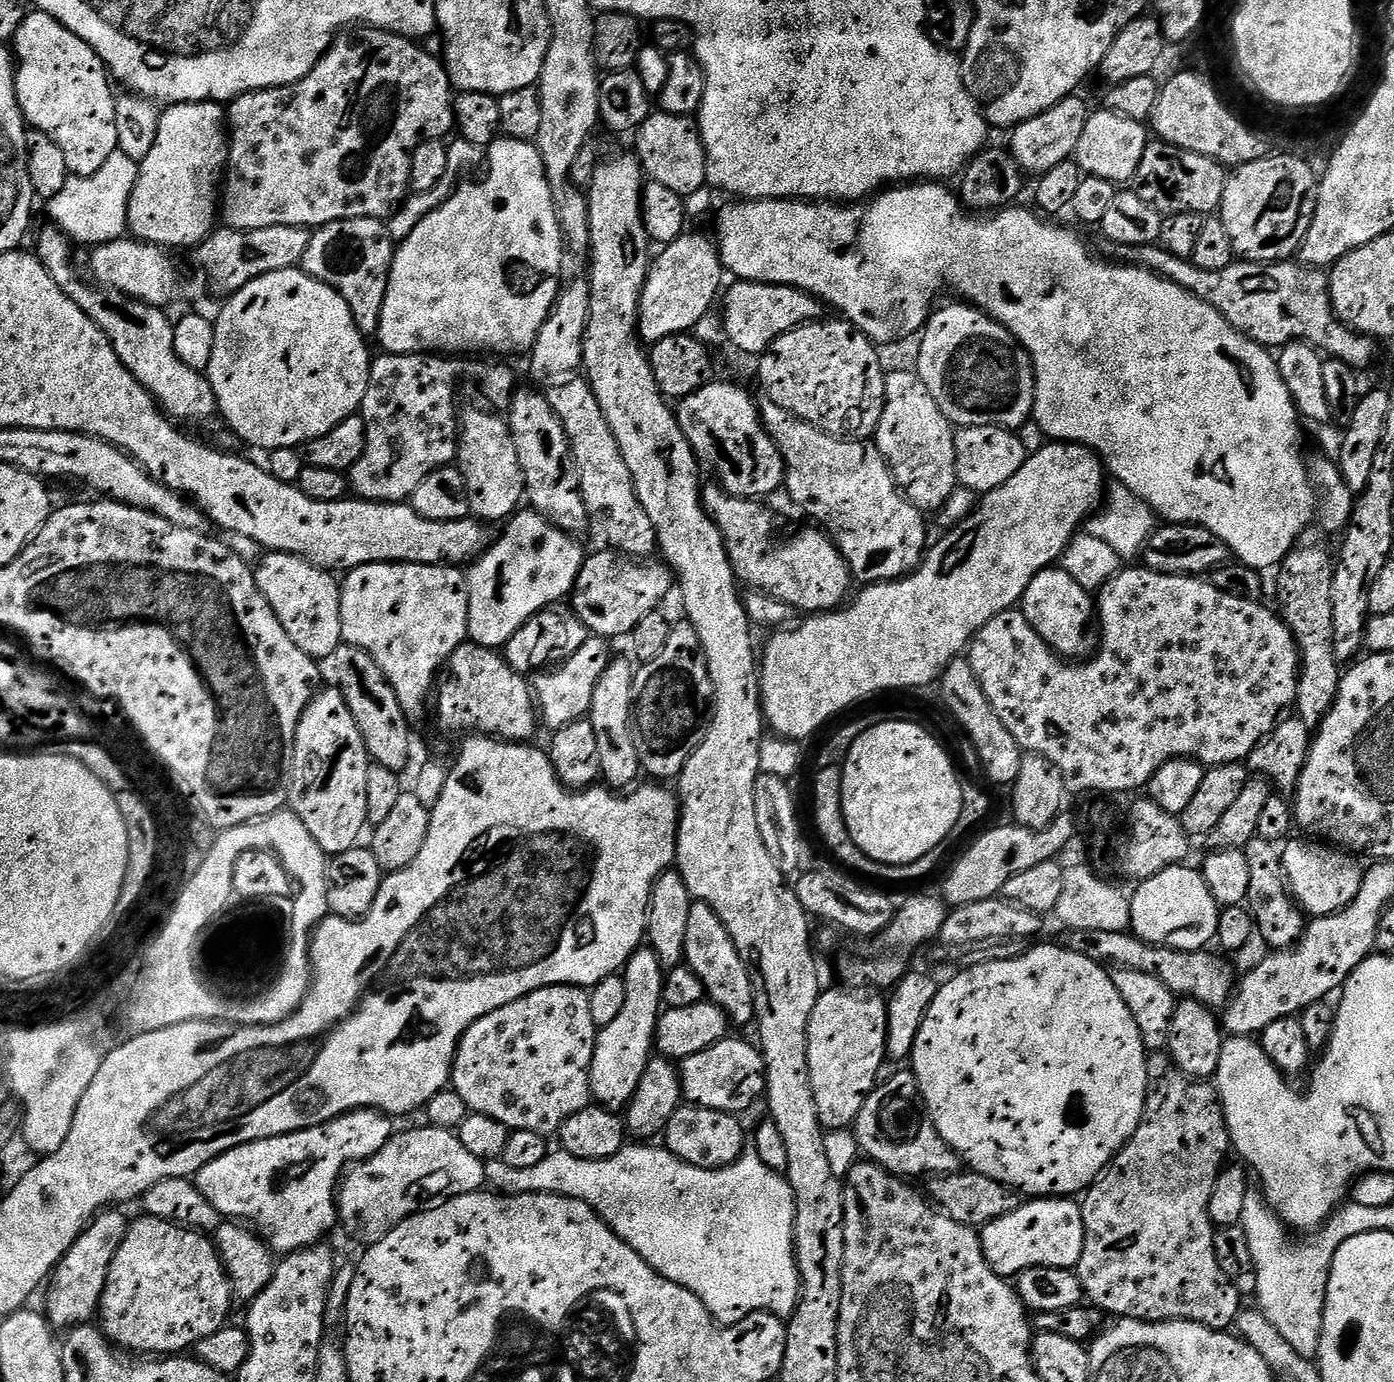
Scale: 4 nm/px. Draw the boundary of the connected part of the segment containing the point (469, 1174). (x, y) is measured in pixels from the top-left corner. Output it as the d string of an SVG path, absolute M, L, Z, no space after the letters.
M412 1128L409 1132L397 1131L378 1154L368 1160L351 1165L345 1171L338 1185L338 1220L356 1240L361 1240L364 1246L382 1242L390 1230L397 1228L403 1220L415 1216L425 1208L434 1208L446 1200L456 1196L465 1196L471 1192L479 1192L485 1187L485 1161L474 1158L466 1146L462 1146L459 1135L447 1128Z

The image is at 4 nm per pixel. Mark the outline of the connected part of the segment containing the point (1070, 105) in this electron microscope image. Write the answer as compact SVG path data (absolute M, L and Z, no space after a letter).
M1080 94L1067 96L1058 106L1050 106L1042 114L1030 118L1024 124L1017 124L1011 129L1012 144L1010 151L1018 162L1018 166L1024 169L1025 173L1038 178L1046 170L1058 166L1058 162L1066 162L1073 159L1078 146L1078 138L1082 134L1082 126L1086 126L1090 115L1090 107Z

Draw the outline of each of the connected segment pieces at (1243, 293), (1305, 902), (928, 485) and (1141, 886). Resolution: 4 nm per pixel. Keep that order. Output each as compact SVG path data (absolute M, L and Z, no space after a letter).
M1109 243L1107 247L1107 255L1113 261L1144 268L1182 286L1182 290L1221 312L1230 326L1269 350L1279 350L1293 342L1308 344L1325 357L1346 362L1357 370L1370 367L1376 360L1377 341L1347 328L1337 318L1332 308L1327 271L1299 262L1234 262L1226 266L1226 270L1198 270L1191 260L1174 258L1174 254L1161 248L1159 243L1146 246Z
M1312 838L1300 839L1304 840L1289 839L1282 848L1284 875L1292 893L1292 899L1312 918L1329 916L1342 910L1350 902L1354 902L1365 873L1365 869L1360 868L1359 862L1356 861L1359 859L1339 847L1329 846Z
M889 371L884 378L884 409L882 418L876 427L874 443L882 458L888 464L892 476L900 485L900 491L907 496L913 506L919 508L925 514L935 513L954 494L958 486L956 478L956 455L954 454L954 442L956 432L952 421L946 418L946 414L934 402L934 394L926 390L926 382L922 382L919 372Z
M1187 863L1175 864L1135 885L1136 893L1130 896L1131 931L1135 936L1183 952L1199 952L1215 941L1222 909L1206 886L1203 871L1188 867Z

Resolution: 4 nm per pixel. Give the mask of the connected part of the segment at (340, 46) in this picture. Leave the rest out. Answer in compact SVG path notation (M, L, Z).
M352 26L341 31L332 41L331 48L321 58L314 70L306 74L293 84L281 88L264 88L260 92L243 92L227 105L227 131L230 133L228 145L228 163L226 179L222 184L222 220L229 228L237 228L239 232L249 232L270 226L298 226L315 230L326 224L333 224L339 220L353 220L354 218L370 218L381 222L387 221L399 210L409 195L410 162L414 150L423 140L445 139L455 129L455 116L452 101L454 89L443 61L423 52L415 39L400 35L399 32L387 32L381 28L367 26Z

